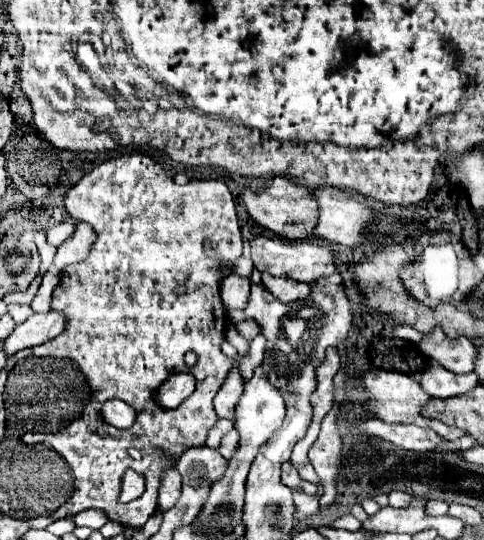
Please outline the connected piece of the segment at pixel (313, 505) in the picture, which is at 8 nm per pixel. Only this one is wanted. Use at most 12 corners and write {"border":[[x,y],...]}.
{"border":[[292,488],[297,511],[311,516],[319,510],[319,498]]}

